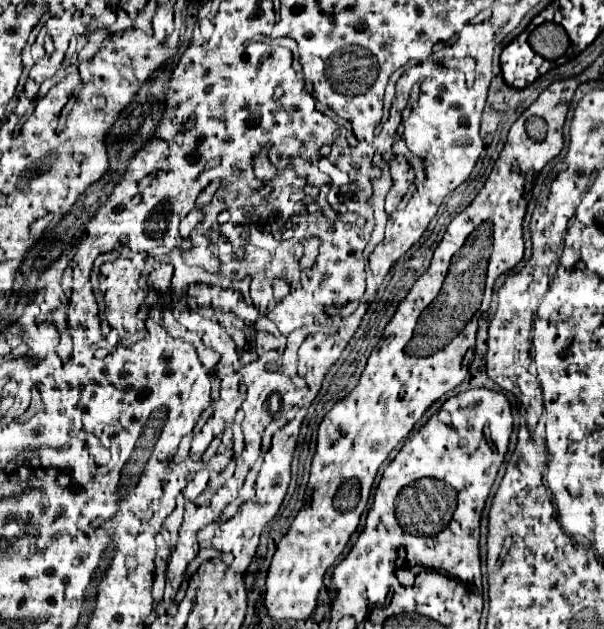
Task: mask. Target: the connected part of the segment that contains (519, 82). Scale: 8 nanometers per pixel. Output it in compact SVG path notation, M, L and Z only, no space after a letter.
M529 25L501 54L503 78L513 88L525 88L551 70L551 62L535 54L529 45L528 38L532 30Z

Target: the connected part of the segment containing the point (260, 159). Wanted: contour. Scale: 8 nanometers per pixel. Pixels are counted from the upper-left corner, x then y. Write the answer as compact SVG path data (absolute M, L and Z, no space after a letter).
M271 144L262 147L259 155L253 161L254 174L256 178L263 182L266 182L277 175L277 170L274 169L274 166L268 165L267 151L270 147Z

